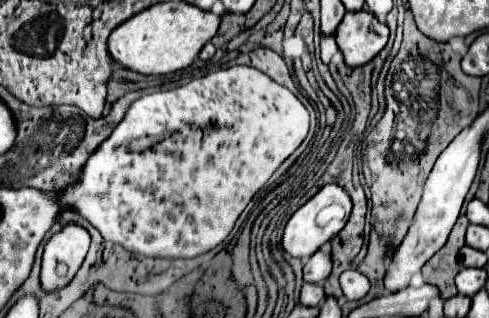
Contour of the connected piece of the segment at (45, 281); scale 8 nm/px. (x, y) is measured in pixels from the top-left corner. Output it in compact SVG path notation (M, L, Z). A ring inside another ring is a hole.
M68 224L64 226L64 230L60 234L54 234L50 238L50 242L46 244L44 248L44 256L42 256L42 272L40 272L40 284L42 284L42 290L44 292L54 292L54 290L60 290L64 286L68 286L74 278L74 274L78 272L86 252L88 252L88 246L90 246L90 234L80 228L80 226L74 226L74 224Z

